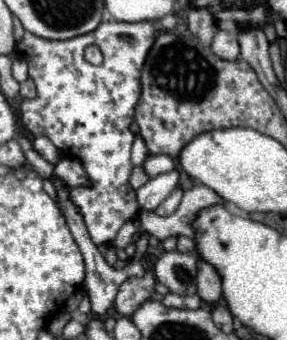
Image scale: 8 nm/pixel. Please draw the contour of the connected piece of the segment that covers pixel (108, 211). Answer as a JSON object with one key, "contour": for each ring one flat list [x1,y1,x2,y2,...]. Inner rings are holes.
{"contour":[[104,21,92,33,66,41,48,41,24,33,16,43,16,55,28,63,28,75,38,91,36,99,20,103,20,125,30,137,46,135,56,149,82,161,90,185,68,187,68,193,94,245,114,241,118,229,140,213,134,189,128,185,132,173,130,147,134,141,130,125,140,101,142,67,154,39,156,27,152,21],[88,45,100,47,104,55,102,65,90,65,84,59,84,49]]}

